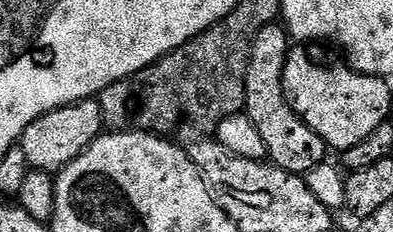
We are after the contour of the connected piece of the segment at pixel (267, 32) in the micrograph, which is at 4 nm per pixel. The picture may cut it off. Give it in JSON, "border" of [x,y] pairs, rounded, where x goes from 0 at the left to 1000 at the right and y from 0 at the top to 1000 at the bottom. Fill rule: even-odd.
{"border":[[[697,95],[669,112],[659,147],[649,147],[644,185],[634,194],[634,280],[623,341],[623,461],[618,483],[646,530],[649,556],[669,595],[682,685],[720,737],[774,763],[804,720],[830,703],[832,625],[802,560],[784,552],[774,517],[756,504],[756,478],[738,457],[725,418],[720,371],[720,302],[735,246],[740,159],[712,99]]]}

